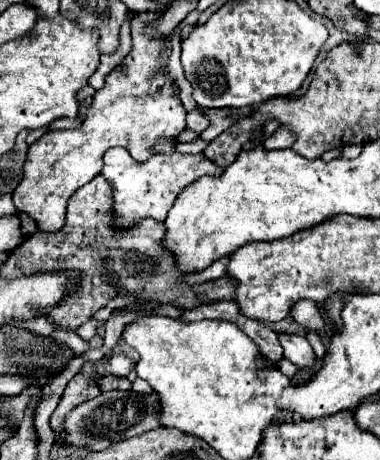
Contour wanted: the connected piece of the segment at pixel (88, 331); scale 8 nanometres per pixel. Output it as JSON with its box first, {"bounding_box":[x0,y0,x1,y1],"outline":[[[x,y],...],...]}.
{"bounding_box":[76,319,102,341],"outline":[[[90,319],[88,323],[84,323],[84,325],[80,325],[76,333],[78,333],[78,335],[80,335],[82,339],[86,339],[86,341],[90,341],[90,339],[92,339],[92,337],[96,335],[96,327],[98,327],[98,325],[102,325],[102,321],[94,321],[94,319]]]}

